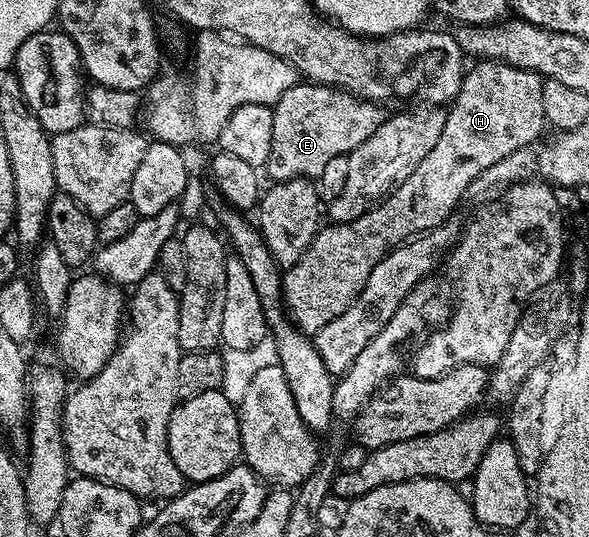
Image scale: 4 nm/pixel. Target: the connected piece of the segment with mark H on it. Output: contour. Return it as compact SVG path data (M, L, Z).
M496 59L473 62L465 70L459 93L447 108L448 116L442 137L438 137L434 149L430 149L430 153L422 157L422 165L418 165L418 169L414 169L414 173L410 173L410 177L406 177L406 181L402 181L391 195L362 213L362 217L349 223L329 222L321 226L300 260L283 272L282 298L292 322L305 333L315 333L334 321L362 293L374 267L392 250L451 220L454 215L452 210L459 205L460 198L469 194L471 183L480 174L485 173L490 165L497 164L502 157L510 157L510 153L531 148L531 143L546 128L542 109L543 84L542 76L526 67L500 63Z

